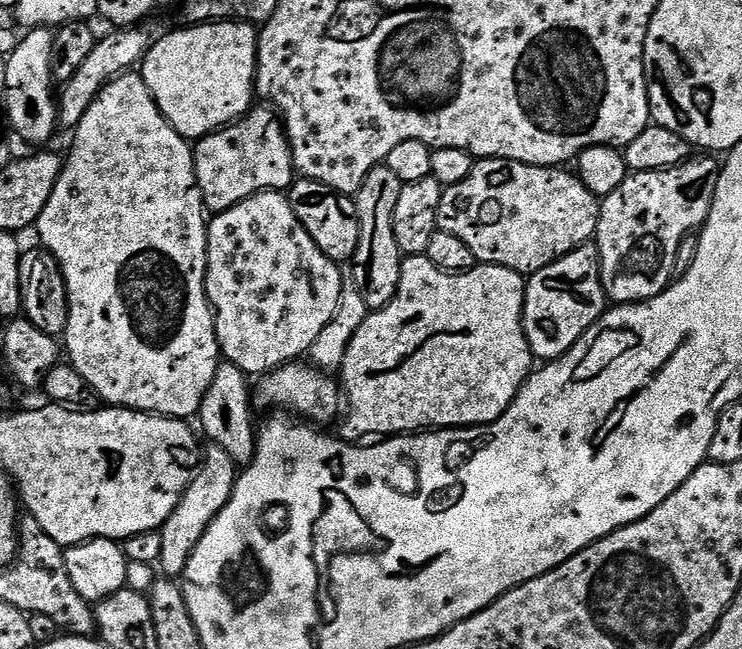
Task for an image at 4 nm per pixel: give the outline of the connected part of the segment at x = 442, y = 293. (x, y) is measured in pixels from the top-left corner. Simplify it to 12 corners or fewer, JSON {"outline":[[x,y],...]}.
{"outline":[[404,256],[343,435],[492,424],[534,371],[521,273]]}

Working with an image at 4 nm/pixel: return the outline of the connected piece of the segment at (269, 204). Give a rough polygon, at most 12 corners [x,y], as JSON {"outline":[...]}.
{"outline":[[269,190],[208,220],[221,357],[311,353],[341,265]]}

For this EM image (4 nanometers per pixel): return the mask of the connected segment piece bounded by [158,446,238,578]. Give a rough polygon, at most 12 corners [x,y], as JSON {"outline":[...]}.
{"outline":[[208,446],[159,529],[165,577],[183,577],[194,546],[234,494],[238,466]]}

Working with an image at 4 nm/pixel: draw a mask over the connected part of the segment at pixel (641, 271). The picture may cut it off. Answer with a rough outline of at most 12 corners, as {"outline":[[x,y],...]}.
{"outline":[[721,165],[631,173],[603,197],[594,243],[613,305],[673,283]]}

